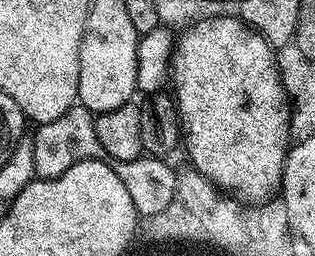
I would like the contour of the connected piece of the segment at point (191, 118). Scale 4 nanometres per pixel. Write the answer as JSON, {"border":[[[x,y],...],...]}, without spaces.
{"border":[[[236,16],[193,22],[181,34],[184,35],[174,42],[170,86],[180,110],[182,142],[188,147],[191,165],[213,187],[221,186],[220,190],[229,195],[248,194],[249,200],[258,196],[271,199],[284,180],[284,159],[289,152],[289,147],[284,146],[284,134],[286,138],[286,128],[292,124],[291,109],[286,108],[288,93],[280,82],[273,47]]]}

